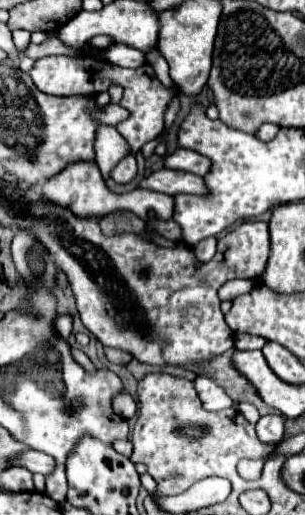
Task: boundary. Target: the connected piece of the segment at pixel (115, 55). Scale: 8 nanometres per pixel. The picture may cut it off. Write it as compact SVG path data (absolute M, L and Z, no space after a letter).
M110 45L104 49L104 55L118 67L140 67L144 63L144 53L126 45Z

